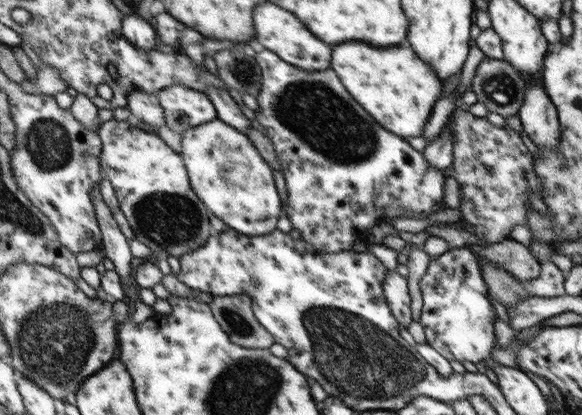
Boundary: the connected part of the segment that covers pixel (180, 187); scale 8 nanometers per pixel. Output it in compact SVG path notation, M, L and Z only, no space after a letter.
M113 118L105 121L99 125L97 134L102 142L99 159L104 177L112 183L135 239L152 249L153 258L163 257L164 254L180 257L204 246L213 232L208 220L210 214L188 184L187 168L181 155L167 146L158 134L136 128L132 119L118 121Z

